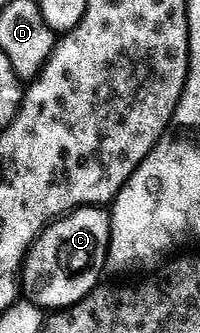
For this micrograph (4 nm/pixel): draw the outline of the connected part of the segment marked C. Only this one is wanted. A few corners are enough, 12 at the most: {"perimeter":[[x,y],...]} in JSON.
{"perimeter":[[76,208],[39,235],[25,292],[66,310],[100,287],[111,214]]}

